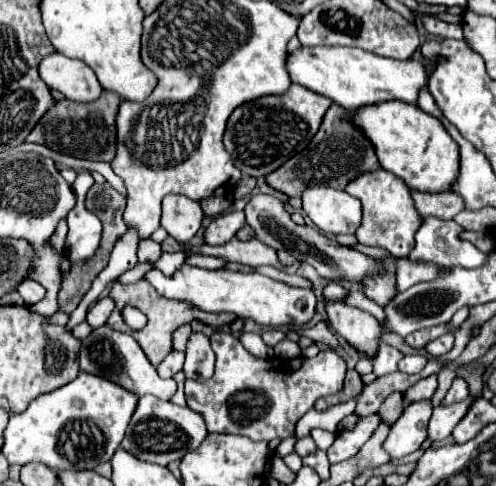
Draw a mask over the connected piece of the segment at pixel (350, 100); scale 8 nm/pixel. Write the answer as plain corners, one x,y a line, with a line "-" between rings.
302,47
290,53
288,71
294,83
334,99
344,109
360,109
394,99
416,103
420,91
428,87
428,73
422,61
380,57
356,47

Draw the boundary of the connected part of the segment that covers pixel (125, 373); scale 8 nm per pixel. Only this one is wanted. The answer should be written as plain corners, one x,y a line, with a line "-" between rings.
106,325
94,329
86,339
82,339
82,347
80,347
80,369
98,377
104,377
120,387
124,387
126,391
142,397
142,395
156,395
158,399
172,399
176,393
176,381
174,379
162,379
156,371
156,367
148,361
148,357
144,355
144,351
140,349
140,345
128,335
128,333
120,333
114,331

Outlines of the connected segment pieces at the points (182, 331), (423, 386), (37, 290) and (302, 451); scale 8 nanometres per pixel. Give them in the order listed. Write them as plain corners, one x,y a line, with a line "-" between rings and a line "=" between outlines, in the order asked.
180,325
180,327
174,331
174,335
172,335
174,349
178,349
178,351
184,351
184,347
186,347
186,341
188,341
188,337
190,337
190,333
192,333
190,325
=
430,375
426,379
420,379
416,385
412,385
406,393
404,393
404,401
420,401
420,399
430,399
434,395
438,387
438,375
=
28,279
28,281
20,283
18,293
20,293
20,297
24,299
24,303
26,303
26,305
34,305
36,301
42,301
42,299
44,299
46,289
44,289
40,283
36,283
36,281
=
304,437
304,439
300,439
300,441
296,443
296,453
298,453
300,457
306,457
306,455
314,453
316,449
318,449
318,447
316,447
316,443
314,443
312,437

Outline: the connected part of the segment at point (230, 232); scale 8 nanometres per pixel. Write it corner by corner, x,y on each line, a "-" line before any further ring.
232,211
216,217
206,229
204,229
204,243
228,243
236,233
246,225
244,211

